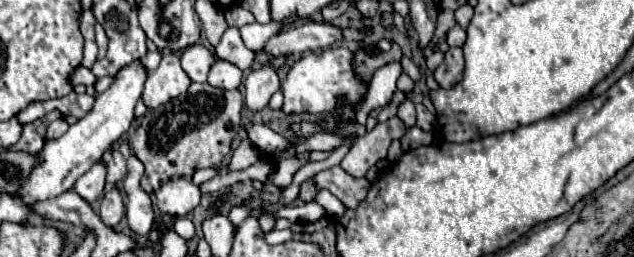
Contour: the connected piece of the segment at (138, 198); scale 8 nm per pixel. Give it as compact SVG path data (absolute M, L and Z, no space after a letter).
M121 141L119 151L127 158L127 166L129 166L129 174L125 178L125 208L127 208L129 228L137 236L149 236L149 232L153 230L155 208L151 196L140 186L144 166L130 152L127 141Z

